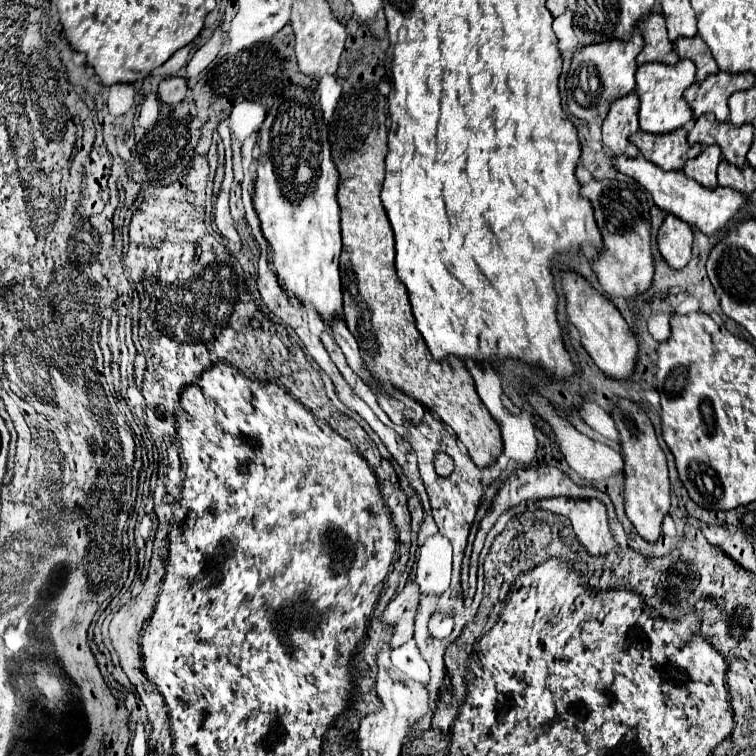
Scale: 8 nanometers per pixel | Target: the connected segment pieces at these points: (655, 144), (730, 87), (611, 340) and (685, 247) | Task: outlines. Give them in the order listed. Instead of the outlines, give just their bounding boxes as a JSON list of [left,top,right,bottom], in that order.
[[629,130,701,170],[691,72,737,122],[563,274,639,380],[657,214,693,268]]

